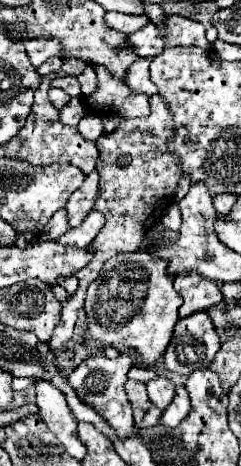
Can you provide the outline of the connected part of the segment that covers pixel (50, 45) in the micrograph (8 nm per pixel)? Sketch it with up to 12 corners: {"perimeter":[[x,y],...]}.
{"perimeter":[[45,38],[25,40],[33,68],[49,56],[59,56],[59,42]]}

